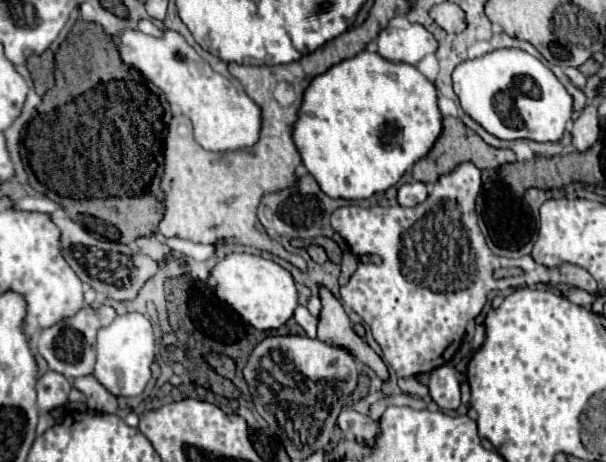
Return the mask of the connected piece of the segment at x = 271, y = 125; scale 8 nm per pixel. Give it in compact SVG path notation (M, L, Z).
M229 62L227 68L241 82L249 98L261 106L261 138L257 140L257 146L251 146L249 150L213 154L195 142L189 118L173 116L175 120L169 124L163 150L161 178L165 178L165 216L159 222L159 232L165 238L177 236L199 244L217 244L221 238L235 240L239 244L271 252L299 270L305 270L305 260L287 252L279 242L267 238L261 222L257 220L257 206L263 194L289 188L295 182L295 168L301 164L301 158L291 140L291 126L301 92L297 94L297 102L293 106L281 108L275 102L271 88L265 88L265 80L269 80L265 78L265 66L243 66Z

